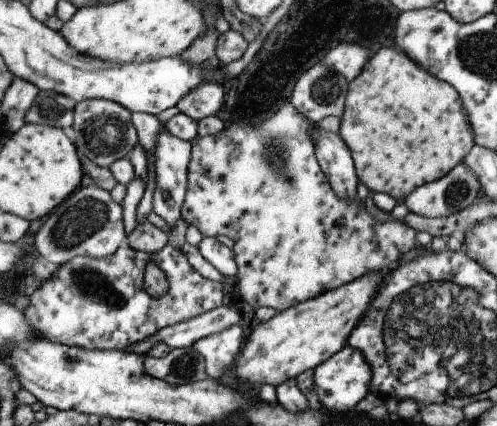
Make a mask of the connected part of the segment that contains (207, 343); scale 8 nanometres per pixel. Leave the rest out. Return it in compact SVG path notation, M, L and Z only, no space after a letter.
M233 324L217 334L209 334L191 344L191 348L203 358L206 377L216 380L223 372L232 368L241 350L241 336L241 328Z

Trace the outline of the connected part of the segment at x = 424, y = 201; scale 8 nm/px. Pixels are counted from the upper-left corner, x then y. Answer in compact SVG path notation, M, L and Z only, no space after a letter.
M463 163L457 164L438 180L421 184L402 199L413 215L426 218L457 214L476 202L479 182Z

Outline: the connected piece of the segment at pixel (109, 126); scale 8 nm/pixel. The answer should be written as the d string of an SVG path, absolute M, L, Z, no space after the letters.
M103 98L81 100L75 103L72 127L76 153L80 159L89 160L99 168L106 168L117 160L126 159L137 141L135 128L131 124L130 112L123 106L111 100L103 100Z

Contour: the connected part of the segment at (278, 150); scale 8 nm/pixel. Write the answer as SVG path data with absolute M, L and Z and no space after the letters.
M290 102L283 104L276 112L263 122L259 124L230 124L226 125L224 130L217 132L215 135L203 136L196 138L190 143L190 158L187 166L187 185L186 194L183 200L183 204L180 209L180 218L187 223L187 225L193 226L202 237L216 237L226 236L233 240L233 260L237 266L237 279L239 280L239 294L249 306L253 309L259 307L272 308L276 312L282 312L295 304L300 304L305 300L310 300L319 294L324 294L343 284L352 282L359 276L365 276L369 272L381 272L381 276L387 275L391 270L396 268L397 260L417 248L418 245L415 241L415 230L405 226L403 222L399 220L378 222L366 212L365 206L359 201L356 196L353 198L345 198L345 200L339 200L331 186L327 184L327 180L321 172L317 161L313 156L313 132L315 132L315 124L311 123L305 116L301 116Z

